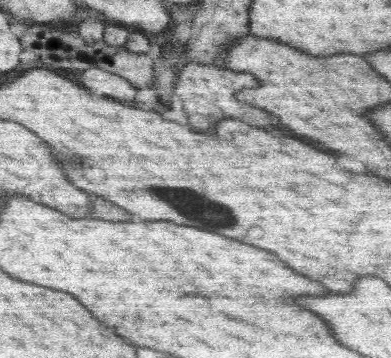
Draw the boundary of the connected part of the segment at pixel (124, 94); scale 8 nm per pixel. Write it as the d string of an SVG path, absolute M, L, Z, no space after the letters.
M97 67L82 71L80 85L97 95L115 98L123 103L132 102L137 95L137 88L129 81Z

